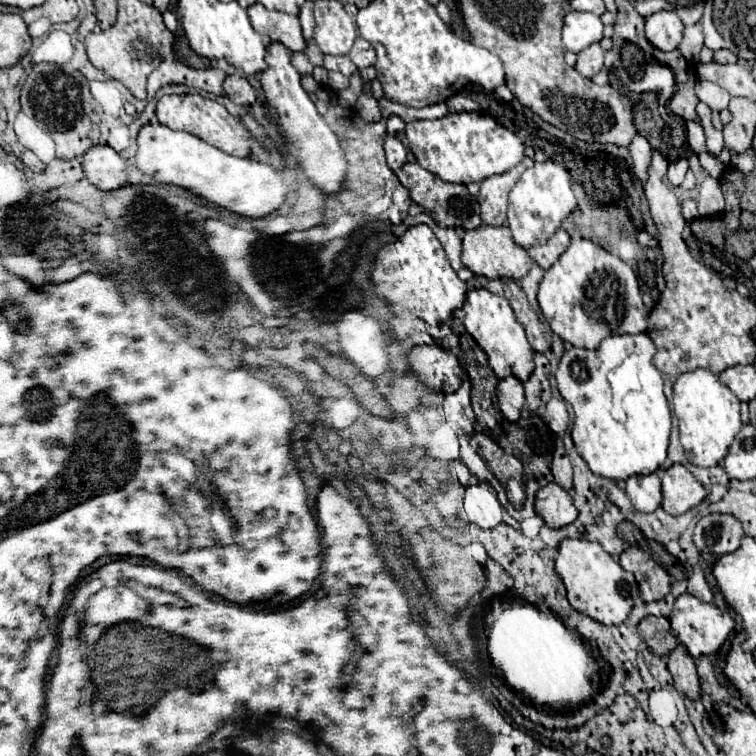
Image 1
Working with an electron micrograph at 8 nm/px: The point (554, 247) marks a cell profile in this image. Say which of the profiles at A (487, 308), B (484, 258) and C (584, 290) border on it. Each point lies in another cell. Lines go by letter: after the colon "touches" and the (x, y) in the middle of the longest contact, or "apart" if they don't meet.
A: apart
B: touches (530, 256)
C: touches (559, 257)

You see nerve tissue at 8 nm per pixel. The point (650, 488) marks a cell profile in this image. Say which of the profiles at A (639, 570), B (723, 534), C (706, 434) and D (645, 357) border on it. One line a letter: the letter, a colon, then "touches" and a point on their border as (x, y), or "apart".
A: apart
B: apart
C: apart
D: touches (641, 474)

